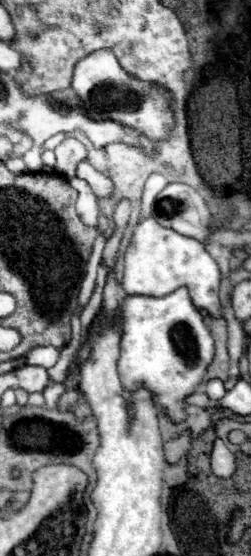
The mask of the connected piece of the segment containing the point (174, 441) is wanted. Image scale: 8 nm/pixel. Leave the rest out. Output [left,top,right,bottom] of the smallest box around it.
[165,430,191,462]

